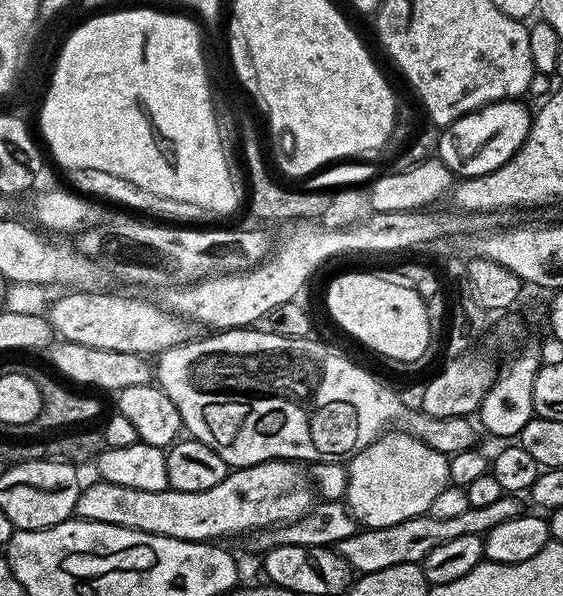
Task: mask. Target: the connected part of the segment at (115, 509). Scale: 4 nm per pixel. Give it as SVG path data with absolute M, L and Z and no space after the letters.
M268 460L250 468L230 471L217 486L197 493L183 493L170 488L163 491L137 490L95 480L95 483L88 483L82 489L75 514L78 519L138 529L154 536L217 542L220 536L256 533L267 530L265 528L271 524L281 526L292 521L302 511L300 508L305 504L305 491L311 488L306 469L304 472L301 468L304 467L300 463L291 460Z

